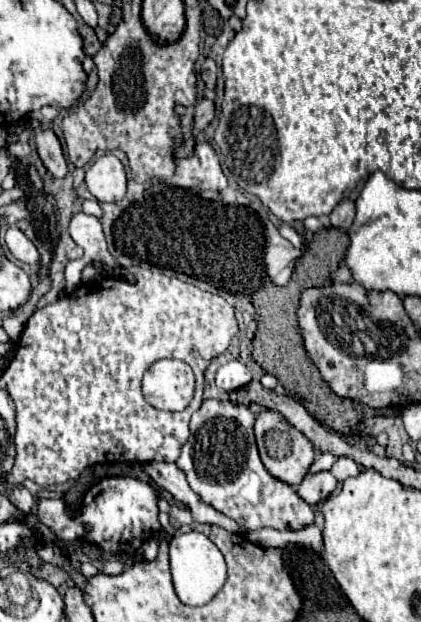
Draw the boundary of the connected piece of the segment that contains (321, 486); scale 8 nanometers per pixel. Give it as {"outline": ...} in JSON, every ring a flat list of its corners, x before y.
{"outline":[[319,472,319,474,307,474,303,482,297,486,297,494,307,504,317,504,325,500,331,492,335,492,337,480,331,472]]}

